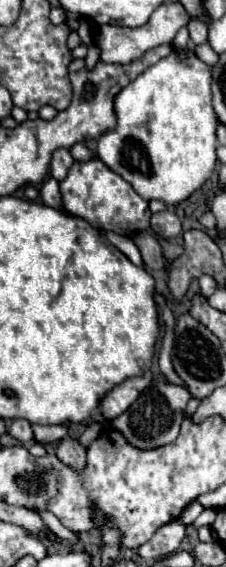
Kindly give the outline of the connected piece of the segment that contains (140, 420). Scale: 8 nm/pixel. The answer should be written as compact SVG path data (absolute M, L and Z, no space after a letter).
M159 375L157 379L151 381L151 385L139 395L139 399L125 413L113 419L113 427L119 429L127 437L127 441L139 449L153 449L173 443L179 435L179 427L185 417L189 399L191 393L185 387L171 383L165 375Z

